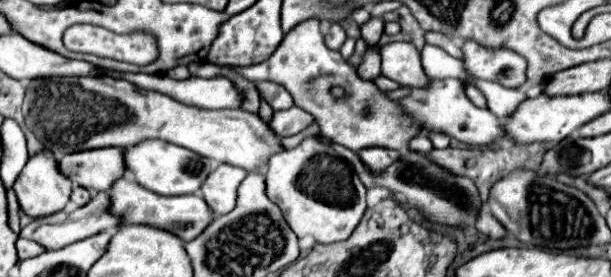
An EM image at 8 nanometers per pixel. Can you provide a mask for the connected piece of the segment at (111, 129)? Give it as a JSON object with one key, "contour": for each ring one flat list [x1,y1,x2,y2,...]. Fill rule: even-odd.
{"contour":[[112,77,32,79,26,89,22,111,26,127,56,157,100,147,130,147,140,143,140,139,164,139,218,163,232,163,246,171,260,171,276,151,282,151,276,133,264,125,258,115,242,109,212,111,184,105,158,91,140,89,128,81]]}

